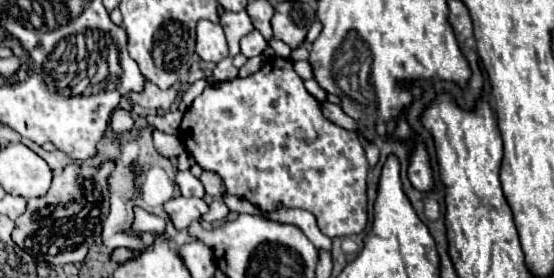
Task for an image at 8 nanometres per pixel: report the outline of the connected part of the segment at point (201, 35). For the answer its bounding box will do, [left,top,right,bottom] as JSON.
[196,21,228,63]

